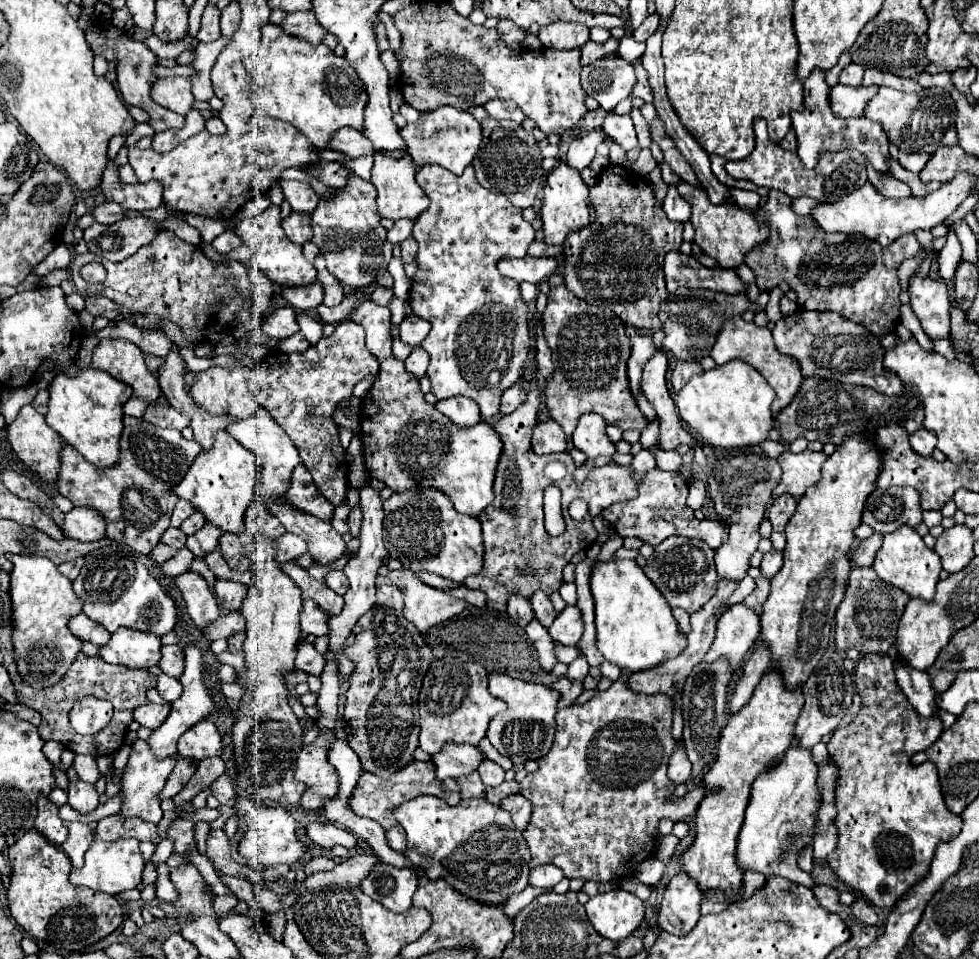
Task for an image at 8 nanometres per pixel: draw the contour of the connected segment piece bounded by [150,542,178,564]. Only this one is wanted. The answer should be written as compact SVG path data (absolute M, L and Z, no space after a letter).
M158 544L154 550L152 550L152 554L150 554L150 558L154 560L154 562L158 562L158 564L162 564L162 562L166 562L166 560L170 560L174 554L176 554L178 550L176 548L172 548L172 546L168 546L168 544Z

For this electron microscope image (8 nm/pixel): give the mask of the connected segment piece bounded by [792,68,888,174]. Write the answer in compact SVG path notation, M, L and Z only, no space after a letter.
M820 68L812 70L812 74L804 80L804 108L792 112L792 126L798 138L796 154L802 158L806 166L816 166L818 154L824 150L834 152L834 150L854 148L854 150L860 150L880 174L888 174L886 130L882 128L880 122L874 122L868 118L836 118L834 112L830 110L830 86L826 84L826 74Z

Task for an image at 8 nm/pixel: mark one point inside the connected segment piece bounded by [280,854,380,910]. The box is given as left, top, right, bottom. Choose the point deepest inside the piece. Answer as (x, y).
(352, 870)

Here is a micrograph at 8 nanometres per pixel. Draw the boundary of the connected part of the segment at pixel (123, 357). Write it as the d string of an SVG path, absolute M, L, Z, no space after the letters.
M100 340L98 346L94 348L94 356L92 356L92 364L90 366L98 368L98 370L106 370L116 380L122 380L122 382L132 386L134 394L124 404L124 414L128 414L128 416L142 416L146 406L150 402L156 402L156 398L160 396L160 386L158 386L156 374L148 370L142 350L136 344L128 342L128 340Z

